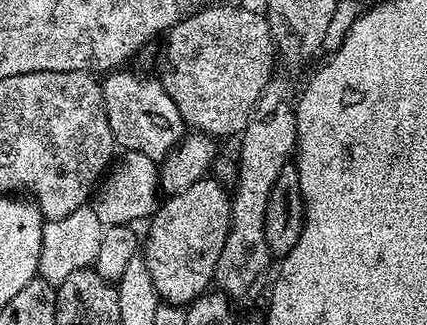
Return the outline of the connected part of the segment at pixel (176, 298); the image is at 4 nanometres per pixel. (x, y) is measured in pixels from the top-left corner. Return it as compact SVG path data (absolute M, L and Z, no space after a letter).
M207 175L200 178L192 187L184 187L171 193L157 206L149 218L150 230L144 233L144 244L140 256L152 275L159 298L165 304L179 307L189 306L190 302L202 296L211 288L214 281L216 263L230 230L230 203L228 189L221 180Z

